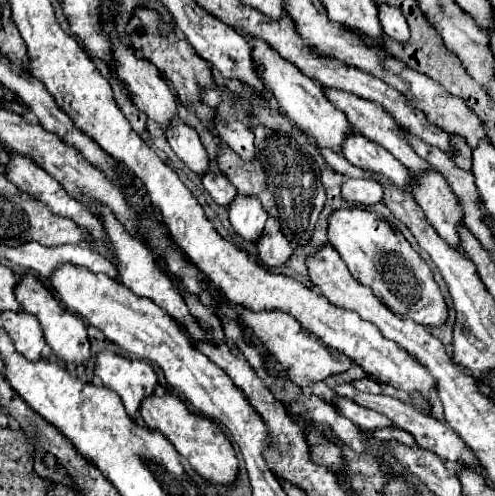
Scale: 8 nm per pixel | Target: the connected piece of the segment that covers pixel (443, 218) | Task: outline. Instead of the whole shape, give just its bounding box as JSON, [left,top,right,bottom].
[413,173,467,257]

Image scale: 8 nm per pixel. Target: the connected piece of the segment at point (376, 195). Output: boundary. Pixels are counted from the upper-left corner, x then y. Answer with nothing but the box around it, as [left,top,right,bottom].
[341,179,383,205]

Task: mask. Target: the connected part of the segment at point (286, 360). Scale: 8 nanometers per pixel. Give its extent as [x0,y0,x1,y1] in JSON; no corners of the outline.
[239,305,353,387]

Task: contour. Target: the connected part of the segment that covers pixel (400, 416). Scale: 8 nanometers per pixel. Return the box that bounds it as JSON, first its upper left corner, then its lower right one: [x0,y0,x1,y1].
[333,385,479,469]

